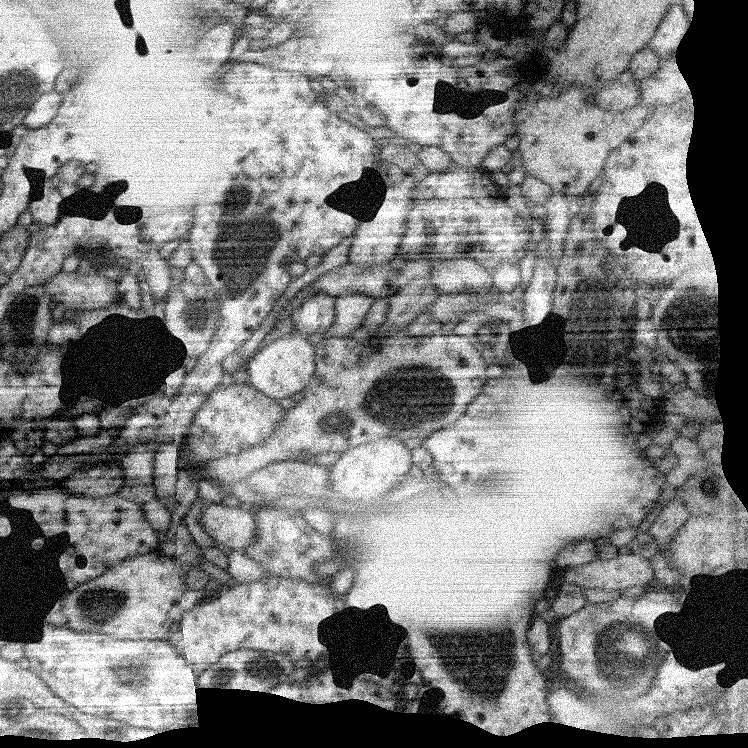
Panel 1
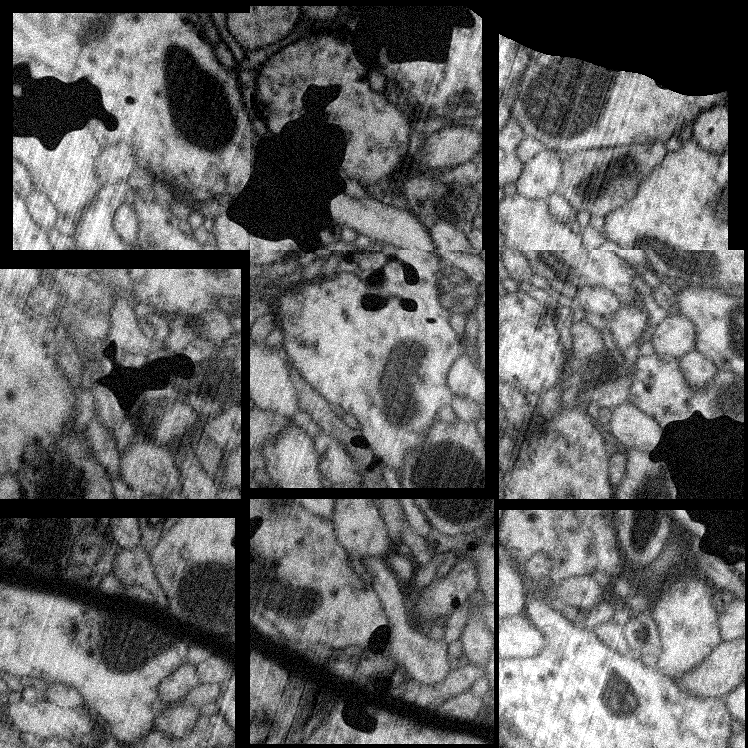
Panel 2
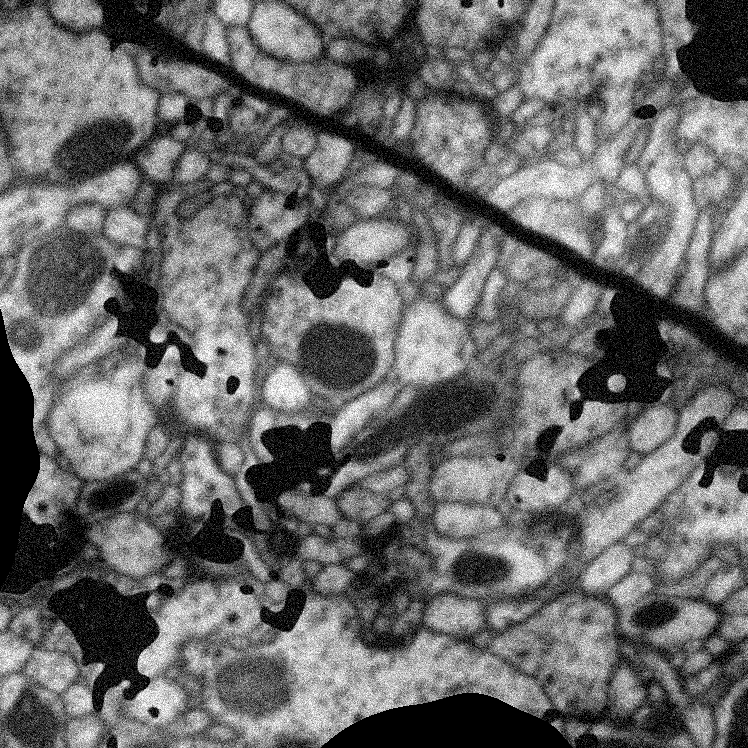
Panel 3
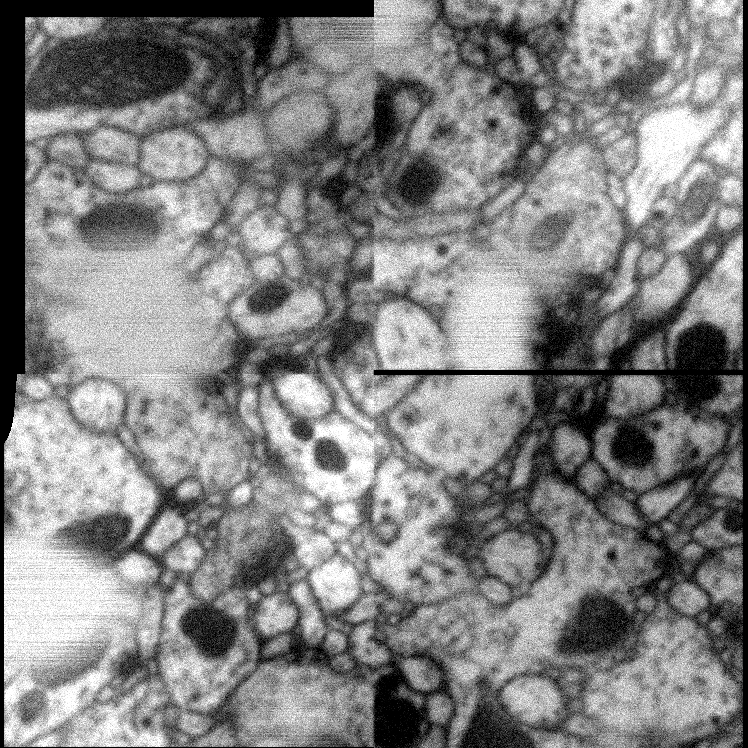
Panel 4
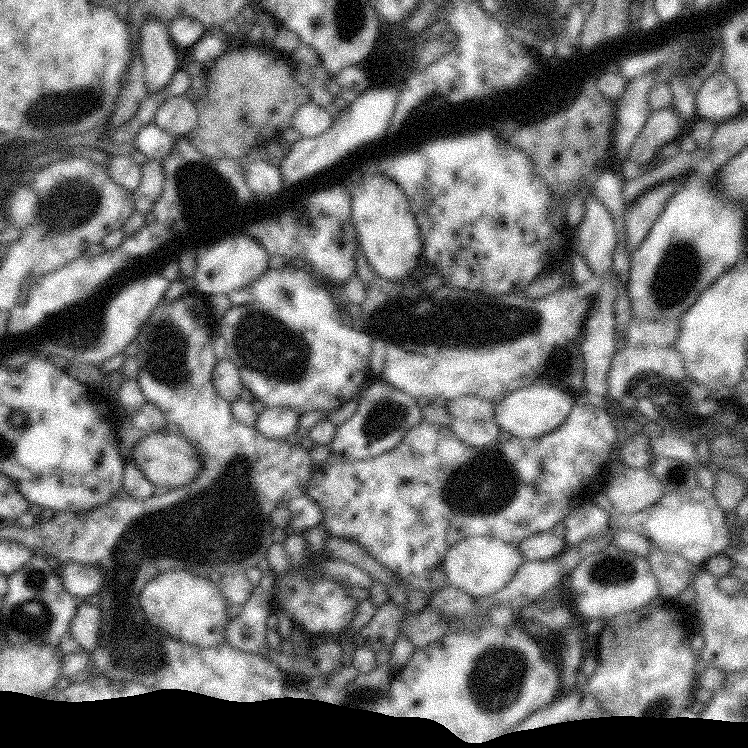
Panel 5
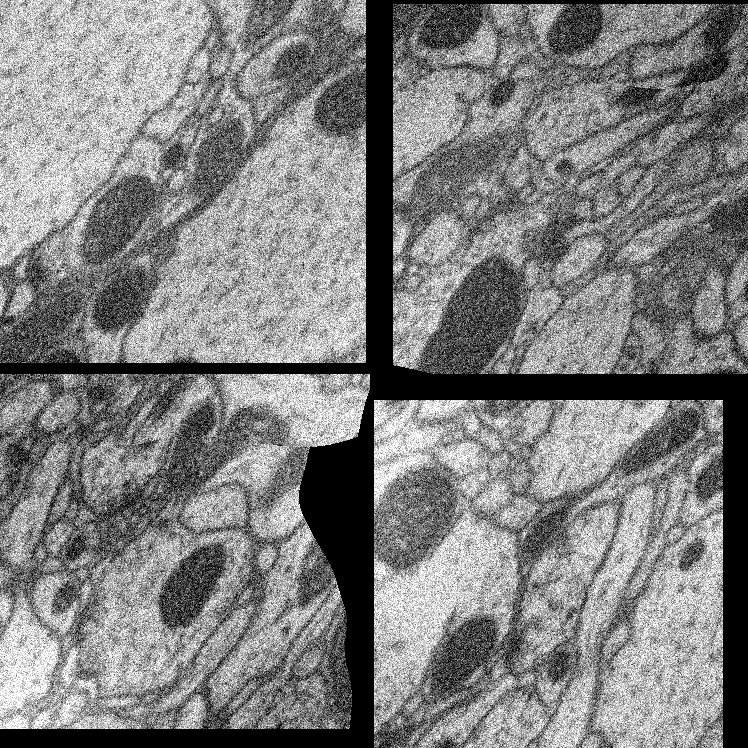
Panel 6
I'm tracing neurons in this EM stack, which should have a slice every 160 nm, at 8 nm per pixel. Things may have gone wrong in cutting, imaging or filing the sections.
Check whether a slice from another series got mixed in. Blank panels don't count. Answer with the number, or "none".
6

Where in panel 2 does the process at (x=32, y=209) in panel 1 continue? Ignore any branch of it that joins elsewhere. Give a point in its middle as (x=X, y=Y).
(x=630, y=322)

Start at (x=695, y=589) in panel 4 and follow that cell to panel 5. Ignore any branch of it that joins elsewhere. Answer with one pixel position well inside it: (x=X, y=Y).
(x=306, y=513)

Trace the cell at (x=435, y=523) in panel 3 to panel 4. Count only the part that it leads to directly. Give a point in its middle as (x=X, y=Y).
(x=112, y=177)

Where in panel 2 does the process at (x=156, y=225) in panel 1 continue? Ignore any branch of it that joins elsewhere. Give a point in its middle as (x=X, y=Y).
(x=465, y=380)

